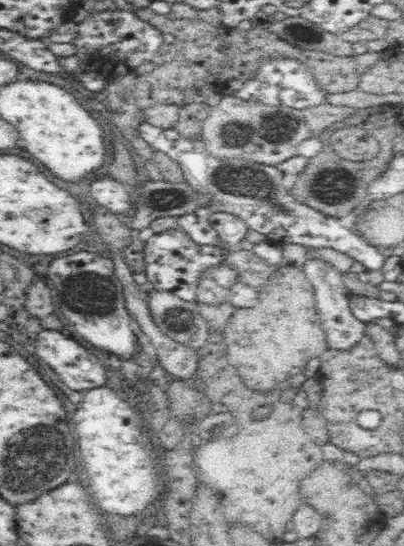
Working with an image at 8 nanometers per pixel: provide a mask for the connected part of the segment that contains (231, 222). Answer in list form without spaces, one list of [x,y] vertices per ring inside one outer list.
[[[216,211],[215,213],[212,213],[208,217],[206,223],[214,223],[211,226],[216,229],[218,233],[218,247],[222,250],[224,261],[225,253],[238,247],[239,242],[244,239],[247,225],[243,223],[242,219],[224,211]]]

